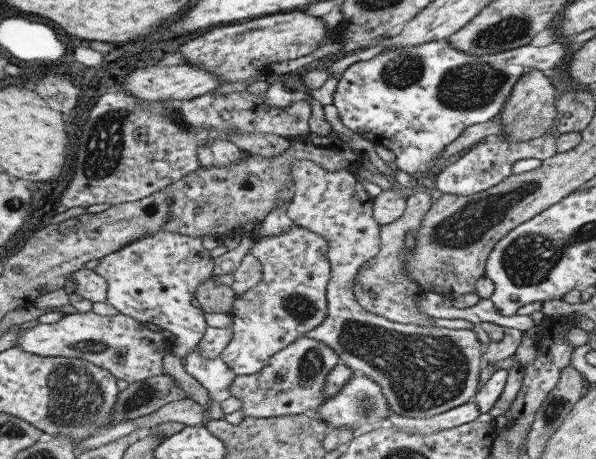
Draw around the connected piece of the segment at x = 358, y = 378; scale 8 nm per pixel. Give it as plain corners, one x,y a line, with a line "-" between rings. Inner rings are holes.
354,372
349,383
345,383
337,395
327,396
325,403
316,412
323,420
333,423
334,427
354,430
359,425
371,425
373,429
384,427
386,417
391,414
381,386
360,372

